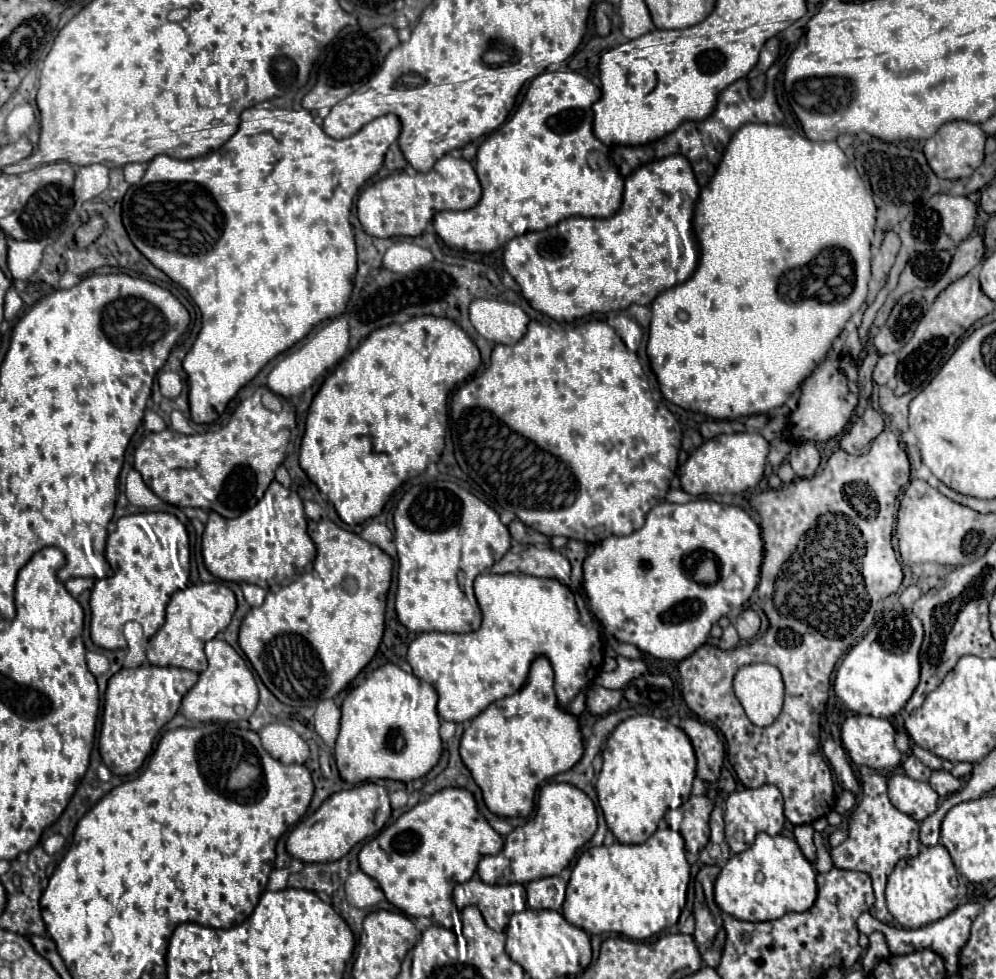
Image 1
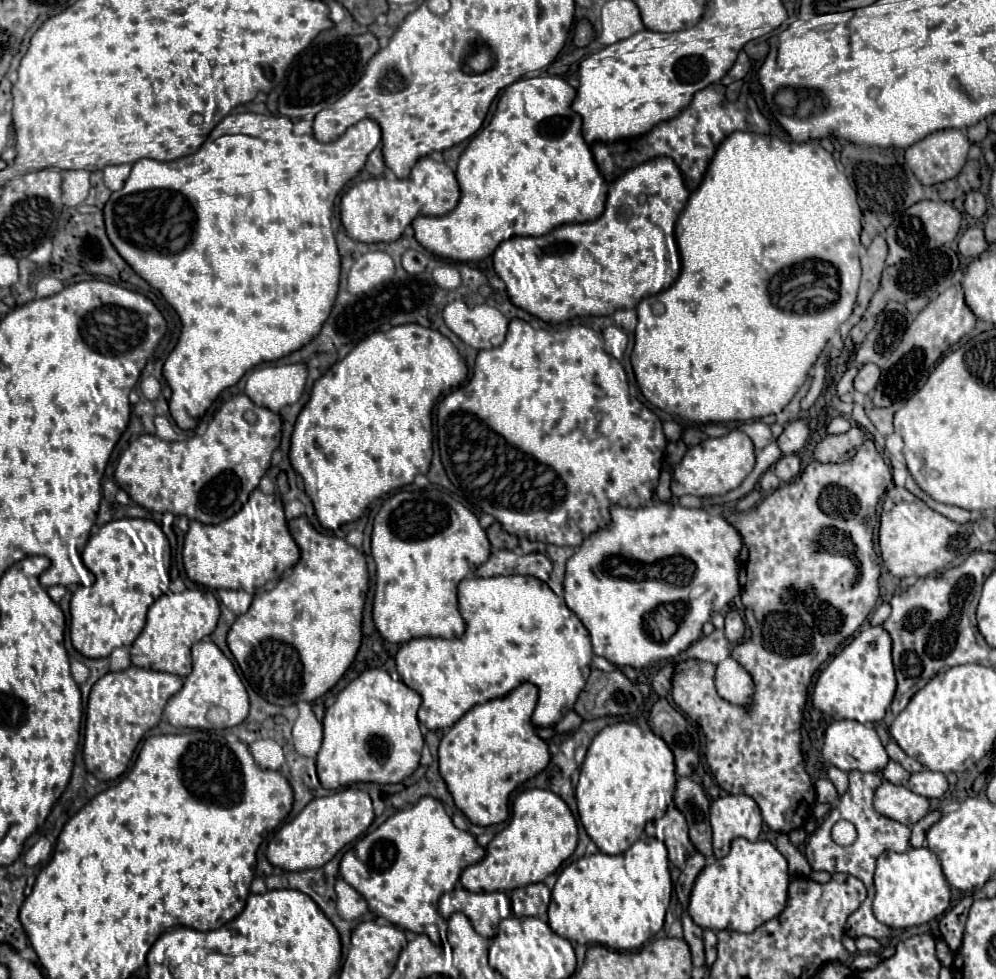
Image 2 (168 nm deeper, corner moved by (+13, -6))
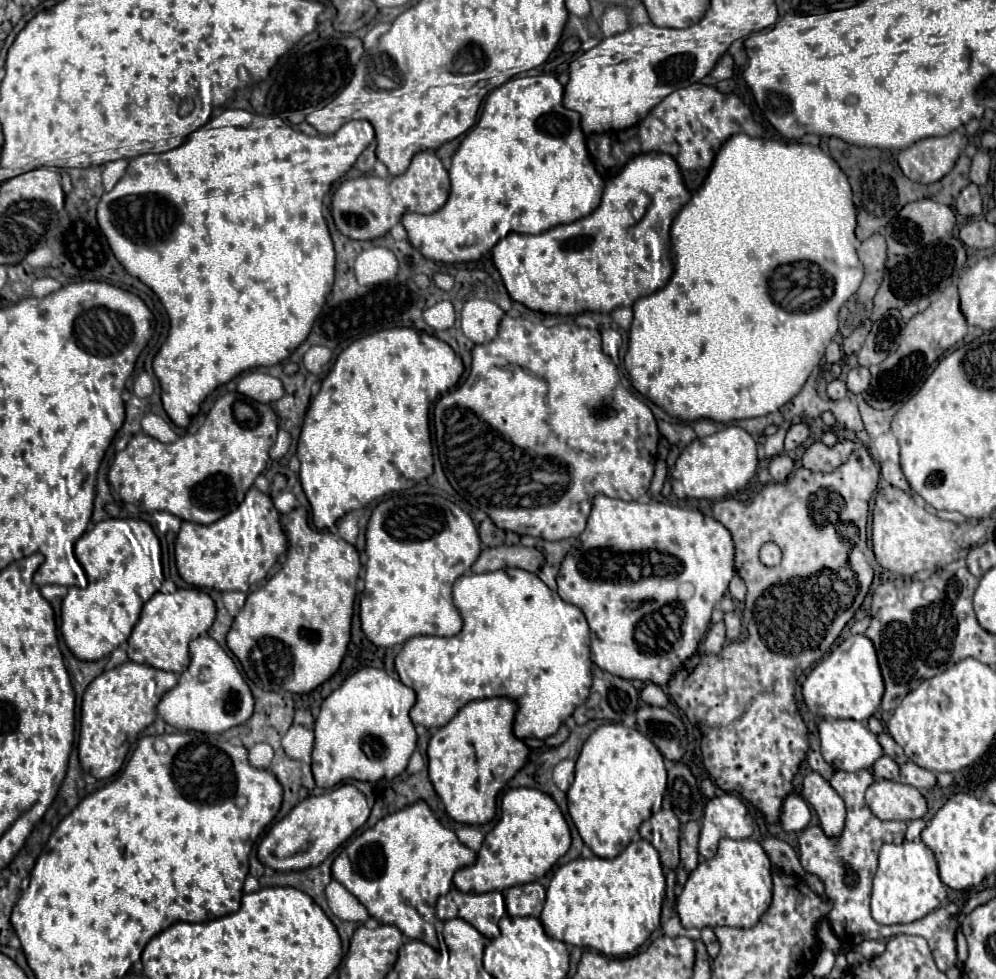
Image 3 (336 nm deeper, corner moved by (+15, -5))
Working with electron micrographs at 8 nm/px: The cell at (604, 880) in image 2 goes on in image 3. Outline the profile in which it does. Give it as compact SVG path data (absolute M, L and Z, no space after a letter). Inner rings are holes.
M648 840L630 842L616 858L576 858L556 870L546 888L540 922L548 936L569 946L594 948L606 956L638 950L660 924L666 880L658 850Z

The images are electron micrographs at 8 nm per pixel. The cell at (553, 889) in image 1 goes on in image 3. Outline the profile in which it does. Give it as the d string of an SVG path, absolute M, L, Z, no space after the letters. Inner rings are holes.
M530 882L524 886L514 886L506 892L506 912L510 916L532 916L540 918L544 906L544 888L538 882Z

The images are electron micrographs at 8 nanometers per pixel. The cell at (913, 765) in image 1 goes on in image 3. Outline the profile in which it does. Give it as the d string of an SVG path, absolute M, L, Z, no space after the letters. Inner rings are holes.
M888 756L878 758L872 766L872 772L876 778L884 778L884 780L892 780L892 782L900 780L900 766Z

